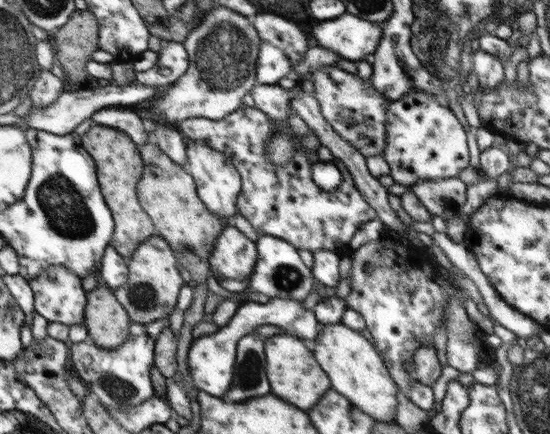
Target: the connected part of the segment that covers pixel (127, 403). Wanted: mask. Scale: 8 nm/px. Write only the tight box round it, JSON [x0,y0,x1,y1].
[69,318,169,408]

